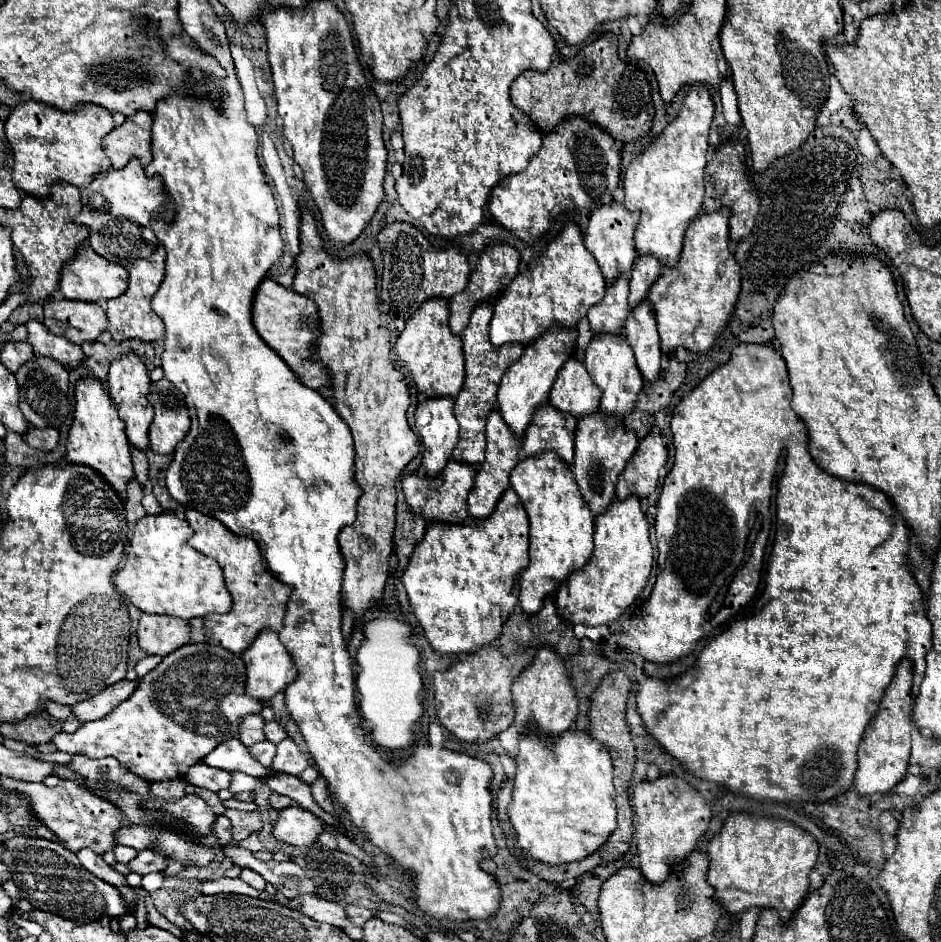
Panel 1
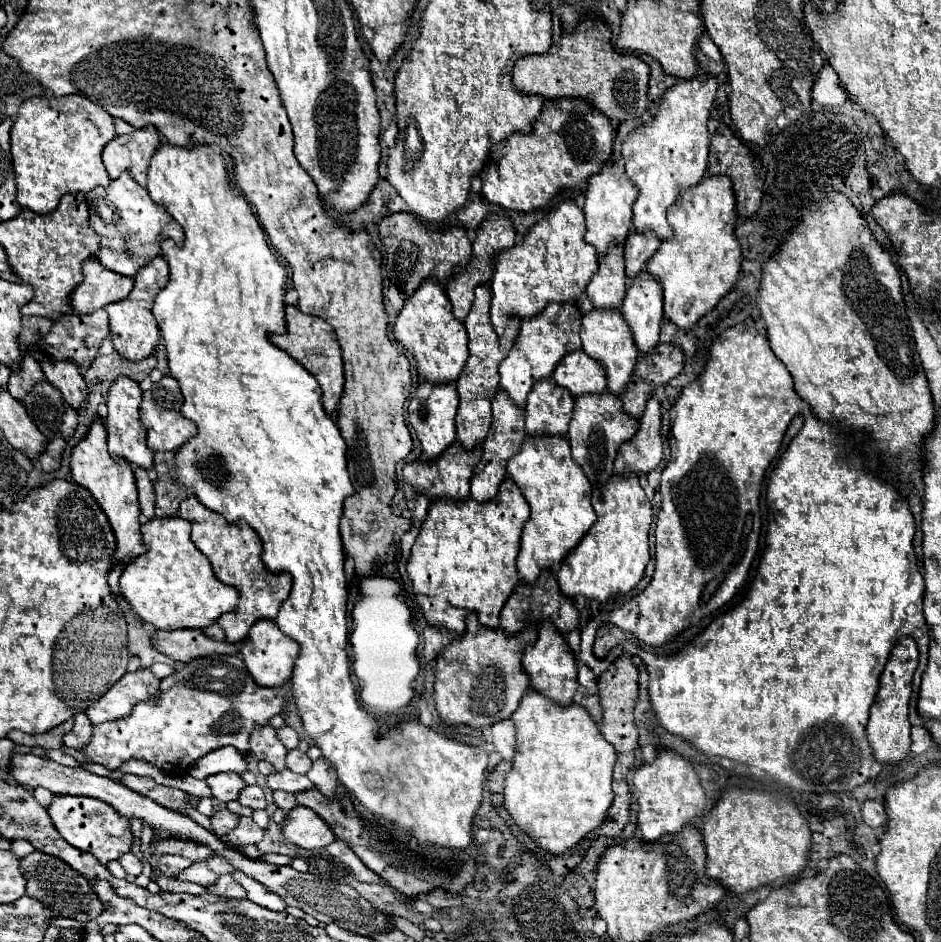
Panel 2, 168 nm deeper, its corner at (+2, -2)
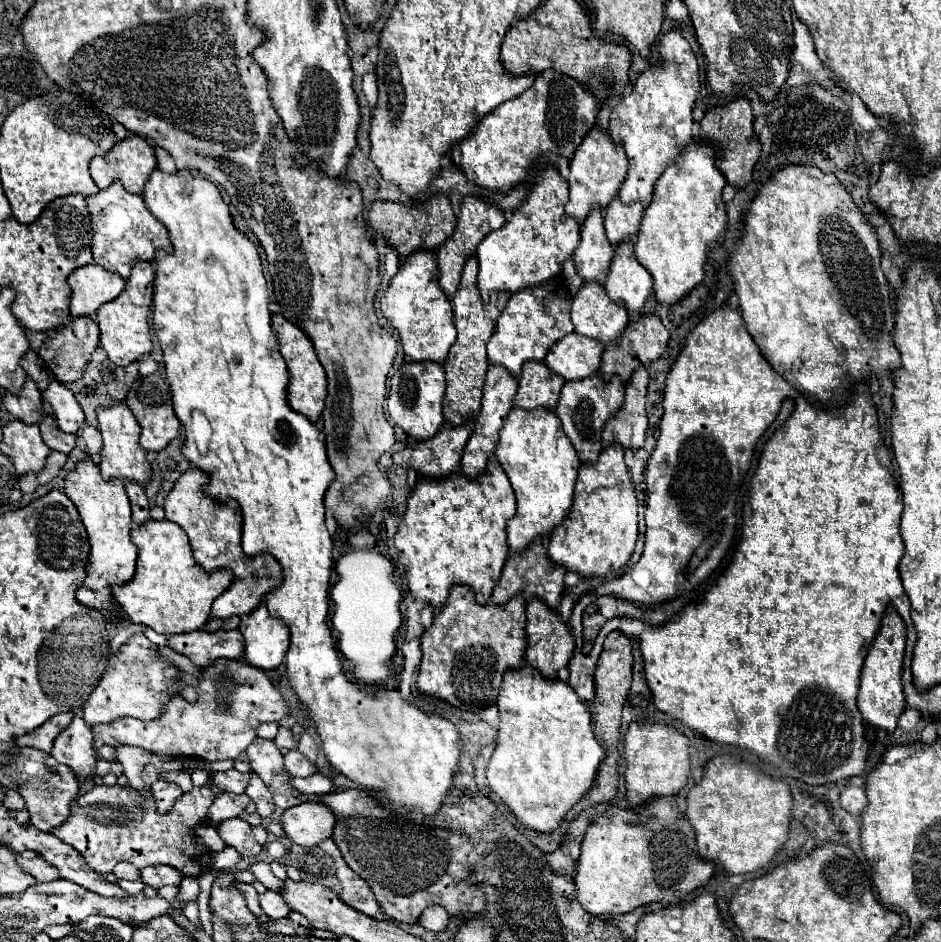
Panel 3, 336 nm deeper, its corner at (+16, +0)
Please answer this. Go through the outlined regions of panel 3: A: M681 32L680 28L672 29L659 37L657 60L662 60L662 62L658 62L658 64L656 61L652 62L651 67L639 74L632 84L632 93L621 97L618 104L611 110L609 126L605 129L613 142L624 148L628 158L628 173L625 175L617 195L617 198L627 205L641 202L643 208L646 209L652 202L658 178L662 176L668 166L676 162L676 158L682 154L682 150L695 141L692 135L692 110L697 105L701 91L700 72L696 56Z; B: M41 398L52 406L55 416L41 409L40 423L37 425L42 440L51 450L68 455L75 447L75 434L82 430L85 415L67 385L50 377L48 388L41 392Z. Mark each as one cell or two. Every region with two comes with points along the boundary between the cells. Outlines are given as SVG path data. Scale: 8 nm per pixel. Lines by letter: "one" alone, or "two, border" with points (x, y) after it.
A: one
B: two, border (55, 416), (56, 425), (60, 430), (74, 434)

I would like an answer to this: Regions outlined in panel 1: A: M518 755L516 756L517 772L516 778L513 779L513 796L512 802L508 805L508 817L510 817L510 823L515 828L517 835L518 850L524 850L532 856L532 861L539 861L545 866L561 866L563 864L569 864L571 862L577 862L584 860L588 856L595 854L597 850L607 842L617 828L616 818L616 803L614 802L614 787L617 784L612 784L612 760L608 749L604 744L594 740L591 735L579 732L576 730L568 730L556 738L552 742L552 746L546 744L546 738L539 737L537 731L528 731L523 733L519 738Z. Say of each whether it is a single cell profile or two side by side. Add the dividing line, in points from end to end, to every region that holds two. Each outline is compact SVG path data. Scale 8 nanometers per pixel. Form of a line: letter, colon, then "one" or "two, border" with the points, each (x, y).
A: one

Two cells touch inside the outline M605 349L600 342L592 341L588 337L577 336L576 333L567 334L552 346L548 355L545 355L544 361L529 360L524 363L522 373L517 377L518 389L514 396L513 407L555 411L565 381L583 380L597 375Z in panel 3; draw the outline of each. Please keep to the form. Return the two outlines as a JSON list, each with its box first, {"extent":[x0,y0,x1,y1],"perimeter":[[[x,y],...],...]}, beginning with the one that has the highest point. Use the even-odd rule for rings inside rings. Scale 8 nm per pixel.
[{"extent":[544,333,605,381],"perimeter":[[[571,333],[552,346],[544,362],[564,381],[583,380],[599,373],[605,349],[598,341]]]},{"extent":[513,361,565,411],"perimeter":[[[544,361],[525,362],[517,379],[518,389],[514,396],[513,407],[555,411],[565,381],[550,372]]]}]

